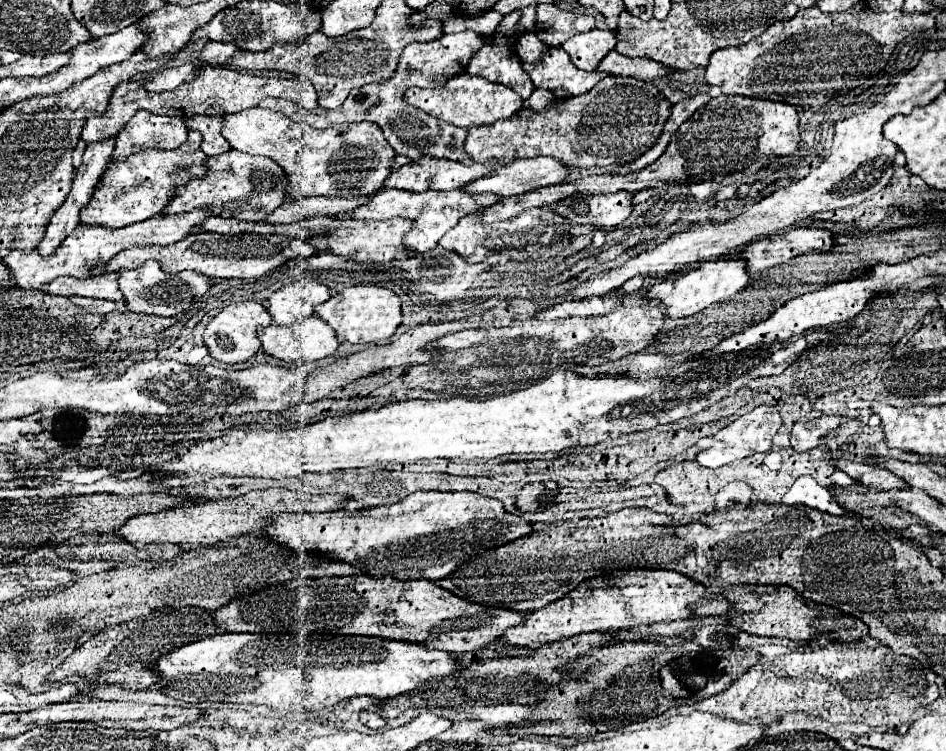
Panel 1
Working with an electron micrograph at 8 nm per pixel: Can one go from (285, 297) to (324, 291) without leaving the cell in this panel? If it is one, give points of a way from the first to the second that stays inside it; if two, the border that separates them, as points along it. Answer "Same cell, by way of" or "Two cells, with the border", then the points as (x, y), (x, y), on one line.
Same cell, by way of (304, 293)

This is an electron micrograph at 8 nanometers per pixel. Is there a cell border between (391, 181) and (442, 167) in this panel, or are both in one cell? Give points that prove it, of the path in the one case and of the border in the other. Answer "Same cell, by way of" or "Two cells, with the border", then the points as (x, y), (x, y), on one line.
Same cell, by way of (418, 169)

